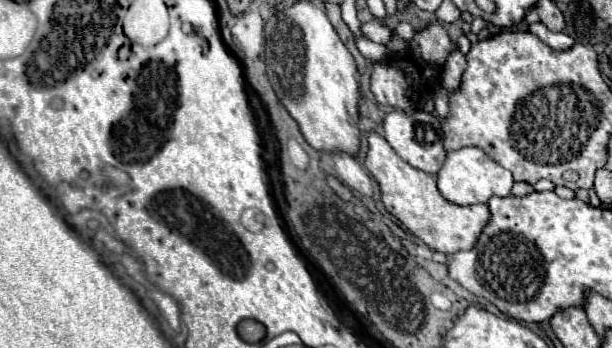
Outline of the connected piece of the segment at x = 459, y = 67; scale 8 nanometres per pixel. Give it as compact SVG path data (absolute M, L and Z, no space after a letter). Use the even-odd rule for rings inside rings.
M455 49L449 53L441 73L441 85L445 87L445 91L449 93L457 91L457 83L461 83L463 71L465 71L465 55L459 49Z

